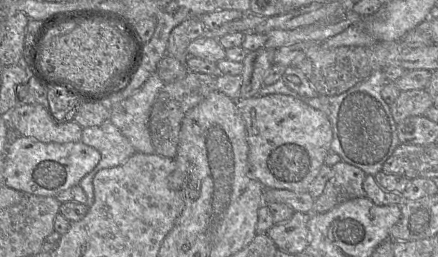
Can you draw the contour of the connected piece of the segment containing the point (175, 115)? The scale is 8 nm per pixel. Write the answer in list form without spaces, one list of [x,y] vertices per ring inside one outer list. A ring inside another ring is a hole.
[[[188,72],[183,79],[163,85],[151,107],[149,117],[149,130],[156,154],[175,158],[181,122],[185,114],[214,90],[216,90],[216,77],[195,72]]]

